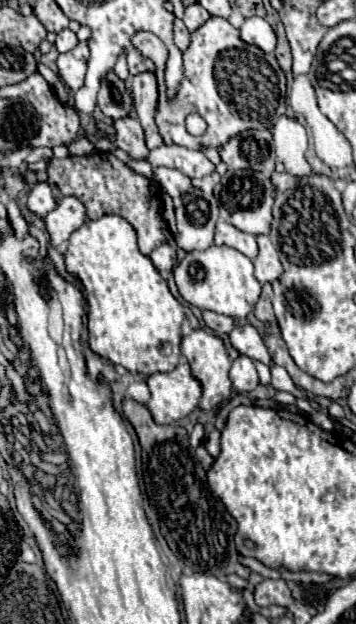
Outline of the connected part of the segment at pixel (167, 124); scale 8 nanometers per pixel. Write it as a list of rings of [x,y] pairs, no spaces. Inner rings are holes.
[[[211,16],[200,29],[192,33],[192,45],[184,53],[184,81],[174,97],[168,97],[164,83],[166,45],[154,33],[148,31],[134,33],[132,45],[140,51],[142,57],[148,57],[156,65],[160,89],[156,125],[166,145],[176,143],[188,149],[200,149],[202,145],[208,145],[218,149],[222,147],[222,143],[226,143],[240,131],[272,127],[274,121],[286,113],[284,107],[286,79],[276,59],[268,59],[268,55],[262,49],[244,43],[238,37],[238,29],[224,18]],[[246,49],[248,49],[248,63],[246,63]],[[218,55],[220,55],[220,91],[214,77],[214,63]],[[188,113],[198,113],[208,123],[208,129],[202,137],[192,137],[186,131],[184,117]]]

